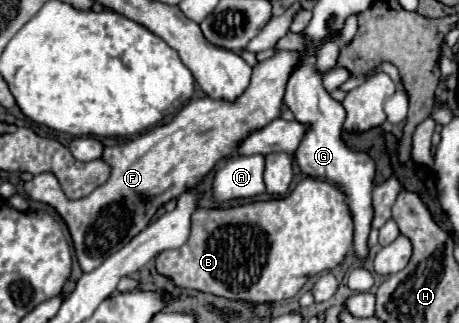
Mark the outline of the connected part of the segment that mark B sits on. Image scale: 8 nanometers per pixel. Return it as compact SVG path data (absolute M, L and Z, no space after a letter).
M304 178L286 198L252 202L236 208L198 208L192 218L190 240L178 250L164 250L156 256L156 270L174 280L180 288L194 288L222 298L248 302L276 302L296 296L304 284L336 268L352 246L352 216L344 202L344 194L330 182Z

